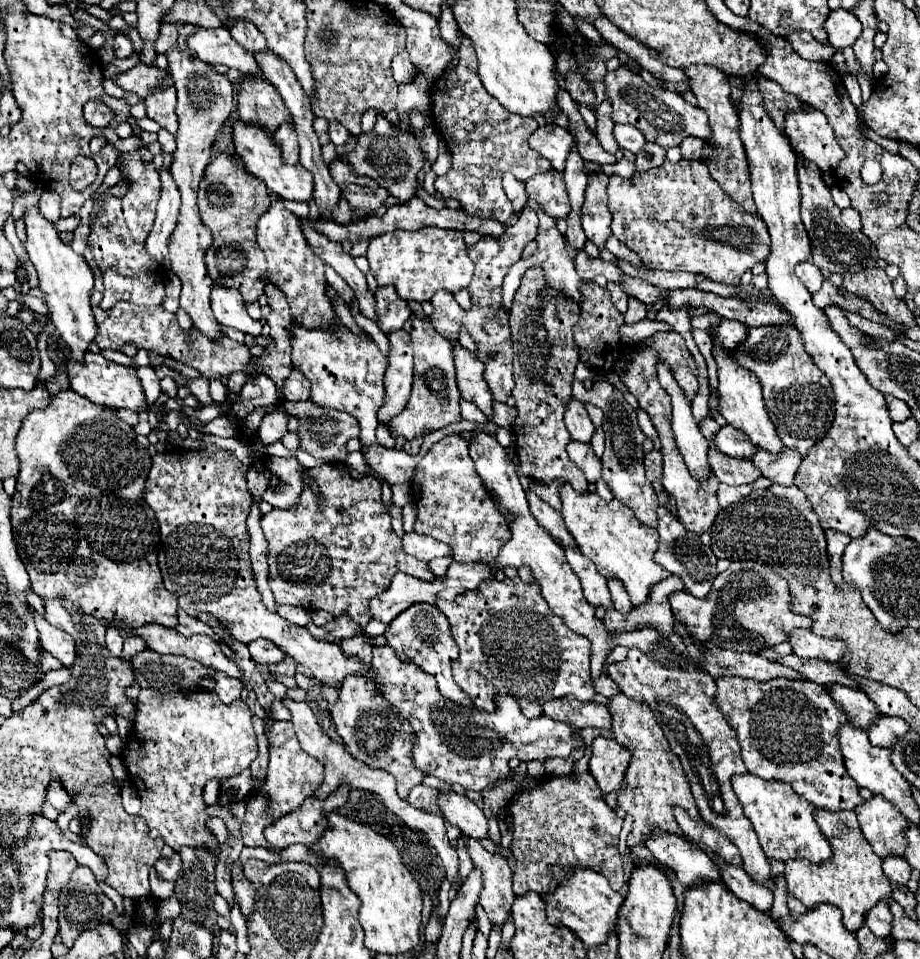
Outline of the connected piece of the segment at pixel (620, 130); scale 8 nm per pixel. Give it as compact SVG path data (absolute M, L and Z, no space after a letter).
M616 124L616 126L614 126L614 136L616 136L620 148L630 150L632 154L638 154L638 152L644 148L644 144L646 144L644 134L640 134L640 130L636 130L636 126Z

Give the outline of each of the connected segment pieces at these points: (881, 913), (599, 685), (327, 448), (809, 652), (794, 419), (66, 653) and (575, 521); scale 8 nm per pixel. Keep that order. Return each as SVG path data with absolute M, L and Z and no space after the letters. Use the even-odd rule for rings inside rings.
M880 900L868 914L866 914L866 926L872 930L872 934L888 938L892 928L892 912L888 900Z
M600 676L598 680L594 680L594 688L596 688L598 694L602 694L602 696L606 696L606 698L612 698L612 696L620 694L616 682L612 682L608 676Z
M304 400L304 402L286 402L286 408L292 416L298 416L300 422L300 448L310 452L316 458L324 458L326 462L344 462L346 458L346 442L350 438L358 438L360 434L360 426L356 422L354 416L346 414L346 412L338 412L338 410L324 410L318 408L314 402Z
M794 630L790 644L794 648L794 654L800 658L820 658L828 662L840 662L848 648L844 640L828 640L814 634L812 630Z
M792 324L758 326L756 330L748 330L744 342L728 354L734 362L744 362L744 368L754 370L758 376L764 390L766 410L784 446L796 450L800 456L806 456L832 426L834 394L828 378L806 354L798 330Z
M36 614L36 628L40 630L40 640L46 652L50 652L54 658L58 658L66 668L72 666L76 658L76 644L68 634L54 628L50 622L46 622L40 614Z
M564 484L560 488L560 500L566 528L576 538L582 554L590 558L596 564L598 572L606 578L622 580L634 606L642 606L648 600L648 590L652 590L656 582L662 582L664 578L672 576L652 558L658 546L656 528L640 524L626 504L616 498L606 502L596 492L578 494L572 490L570 484Z

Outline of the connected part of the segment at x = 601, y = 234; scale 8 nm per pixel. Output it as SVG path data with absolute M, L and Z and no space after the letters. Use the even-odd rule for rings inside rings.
M598 172L596 176L588 178L586 198L582 206L582 228L586 238L598 246L598 250L606 248L606 240L612 236L610 230L610 212L608 212L608 198L606 198L606 184L608 176Z

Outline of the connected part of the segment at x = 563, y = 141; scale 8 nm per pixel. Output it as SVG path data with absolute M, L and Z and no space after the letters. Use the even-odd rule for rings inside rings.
M546 124L538 128L528 142L540 156L550 160L554 170L562 172L570 146L574 144L574 136L568 130L560 128L558 124Z

